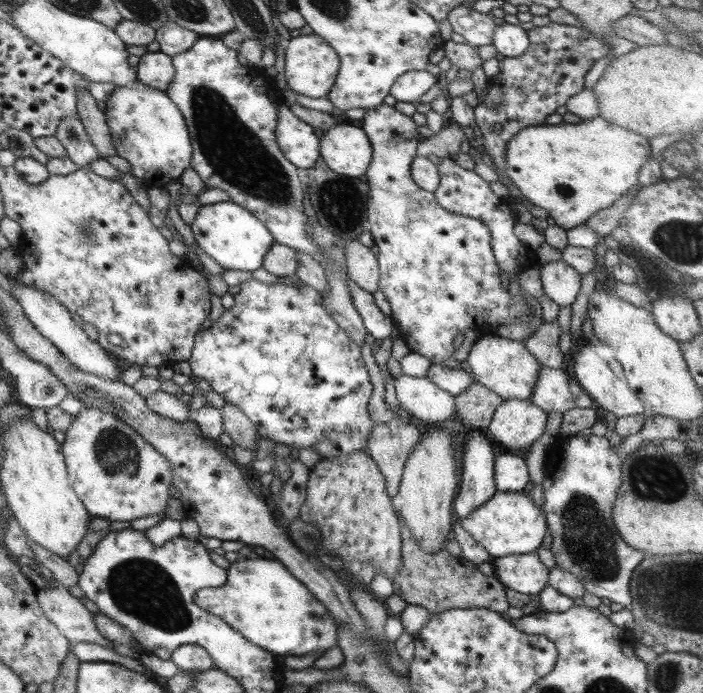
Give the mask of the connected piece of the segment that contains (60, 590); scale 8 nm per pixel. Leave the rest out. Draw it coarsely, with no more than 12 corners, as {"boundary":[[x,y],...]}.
{"boundary":[[57,583],[38,588],[43,613],[71,644],[115,648],[95,614]]}

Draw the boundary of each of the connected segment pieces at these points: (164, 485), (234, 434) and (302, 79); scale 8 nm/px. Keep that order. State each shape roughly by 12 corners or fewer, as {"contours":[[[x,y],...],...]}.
{"contours":[[[82,408],[68,476],[90,517],[164,516],[170,462],[112,413]],[[222,406],[223,432],[233,445],[258,451],[258,432],[238,409]],[[316,33],[285,44],[287,89],[326,98],[338,54]]]}

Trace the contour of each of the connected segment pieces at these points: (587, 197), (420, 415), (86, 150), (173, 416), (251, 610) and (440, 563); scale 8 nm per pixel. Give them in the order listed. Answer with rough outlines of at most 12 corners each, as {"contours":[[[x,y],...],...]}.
{"contours":[[[600,116],[523,128],[505,173],[570,230],[637,188],[649,139]],[[403,374],[396,398],[431,425],[453,419],[455,397],[425,376]],[[78,114],[60,119],[53,135],[78,169],[99,157]],[[157,391],[146,398],[148,408],[166,419],[184,423],[192,418],[194,396]],[[276,560],[195,602],[273,655],[324,654],[335,618]],[[404,525],[393,594],[431,613],[506,612],[505,586]]]}

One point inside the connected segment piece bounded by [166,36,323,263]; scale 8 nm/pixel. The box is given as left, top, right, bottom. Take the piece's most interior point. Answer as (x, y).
(231, 113)

